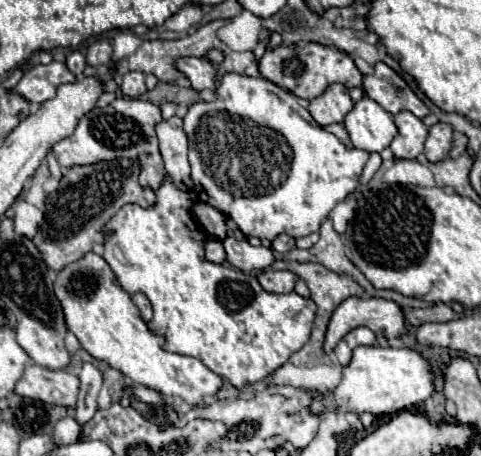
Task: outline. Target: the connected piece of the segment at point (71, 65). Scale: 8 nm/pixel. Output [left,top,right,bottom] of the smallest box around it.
[66,51,86,79]

